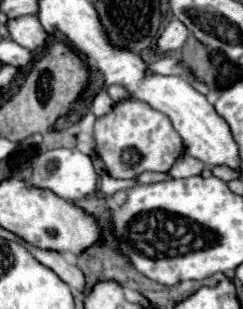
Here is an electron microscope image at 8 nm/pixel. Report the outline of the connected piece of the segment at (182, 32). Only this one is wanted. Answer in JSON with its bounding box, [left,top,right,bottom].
[156,19,188,55]

